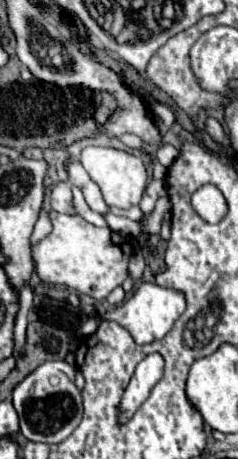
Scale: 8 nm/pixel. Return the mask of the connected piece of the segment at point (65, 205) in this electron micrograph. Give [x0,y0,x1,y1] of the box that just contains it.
[51,181,77,215]

